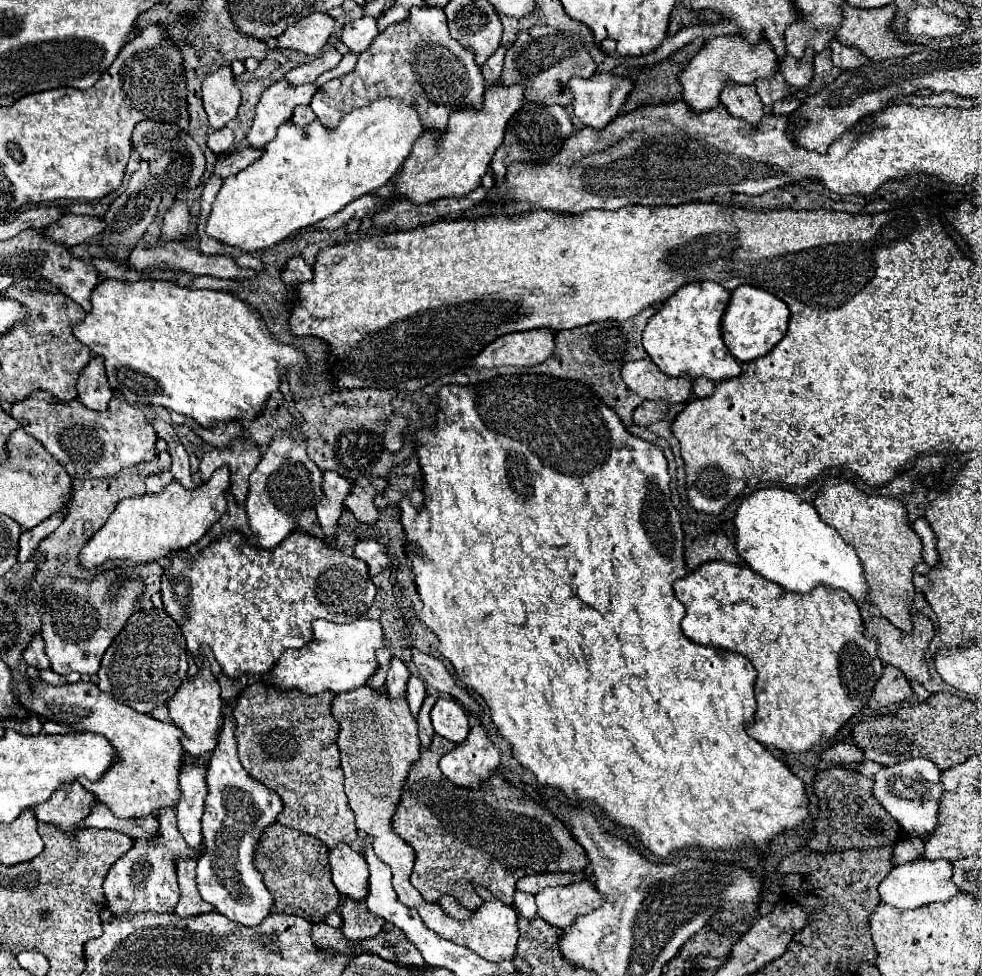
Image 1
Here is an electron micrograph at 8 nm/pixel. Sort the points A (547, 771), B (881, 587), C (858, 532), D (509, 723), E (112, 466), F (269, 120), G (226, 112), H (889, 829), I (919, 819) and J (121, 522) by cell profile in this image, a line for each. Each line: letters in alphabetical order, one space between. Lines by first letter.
A D
B C
E
F
G
H
I
J

